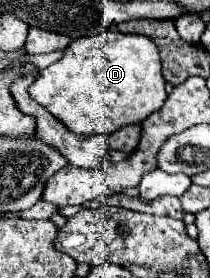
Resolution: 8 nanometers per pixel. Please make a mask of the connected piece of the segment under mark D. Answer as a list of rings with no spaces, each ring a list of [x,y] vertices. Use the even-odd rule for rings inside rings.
[[[116,29],[74,39],[62,59],[40,71],[40,77],[28,87],[28,93],[78,135],[110,135],[124,125],[142,123],[150,113],[158,111],[168,97],[164,95],[162,61],[156,43],[150,37],[146,39],[146,35],[126,35]]]

